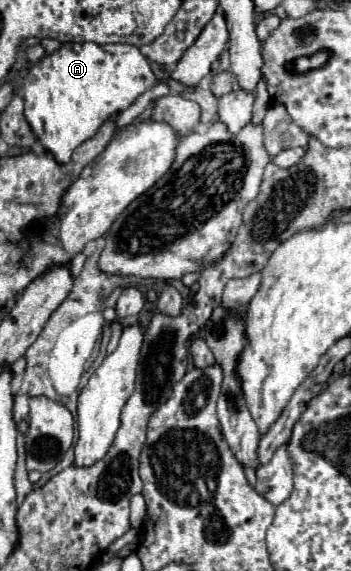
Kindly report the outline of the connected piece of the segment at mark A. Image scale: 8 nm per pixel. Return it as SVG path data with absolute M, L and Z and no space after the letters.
M68 42L68 44L62 44L56 52L46 54L40 62L36 62L36 64L30 68L28 76L24 78L21 92L24 102L26 102L26 106L24 106L24 116L26 116L28 124L32 126L32 130L36 132L36 136L42 140L44 148L46 148L48 152L52 152L58 162L66 164L66 162L70 162L70 156L72 156L74 148L78 148L84 140L92 138L104 120L108 120L108 118L112 118L114 114L126 110L142 92L146 92L146 90L152 88L154 84L156 84L156 78L154 78L154 74L152 74L152 70L150 70L148 58L144 58L144 54L142 54L136 46L132 46L132 44L102 44L102 46L100 46L100 44L96 44L96 42L84 42L84 44L72 44L72 42Z

